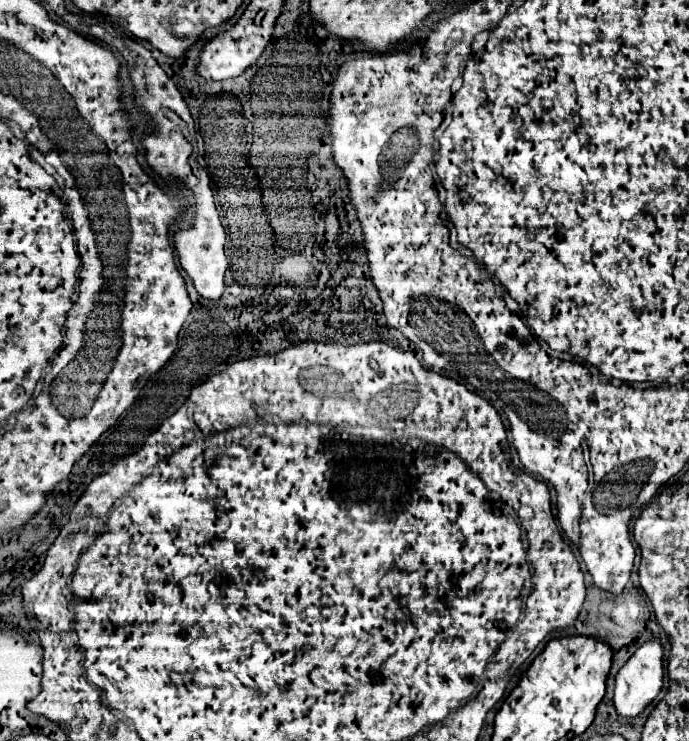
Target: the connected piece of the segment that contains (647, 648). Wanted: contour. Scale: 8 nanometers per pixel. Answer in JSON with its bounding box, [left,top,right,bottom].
[613,640,663,718]

